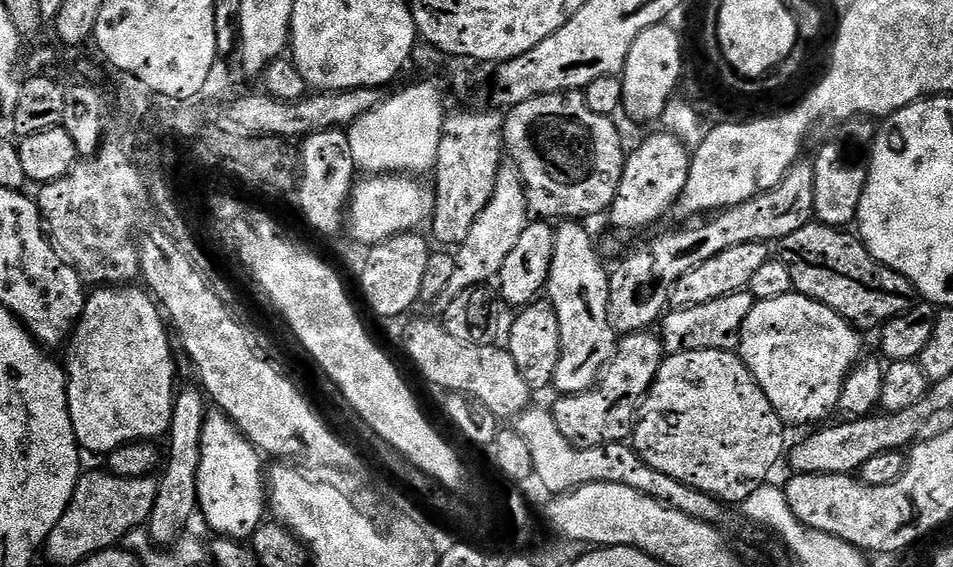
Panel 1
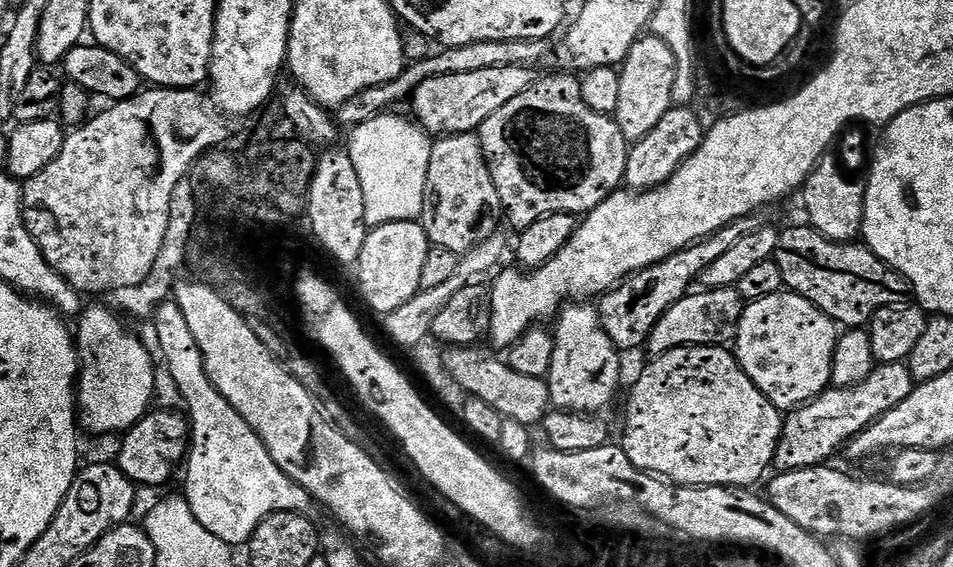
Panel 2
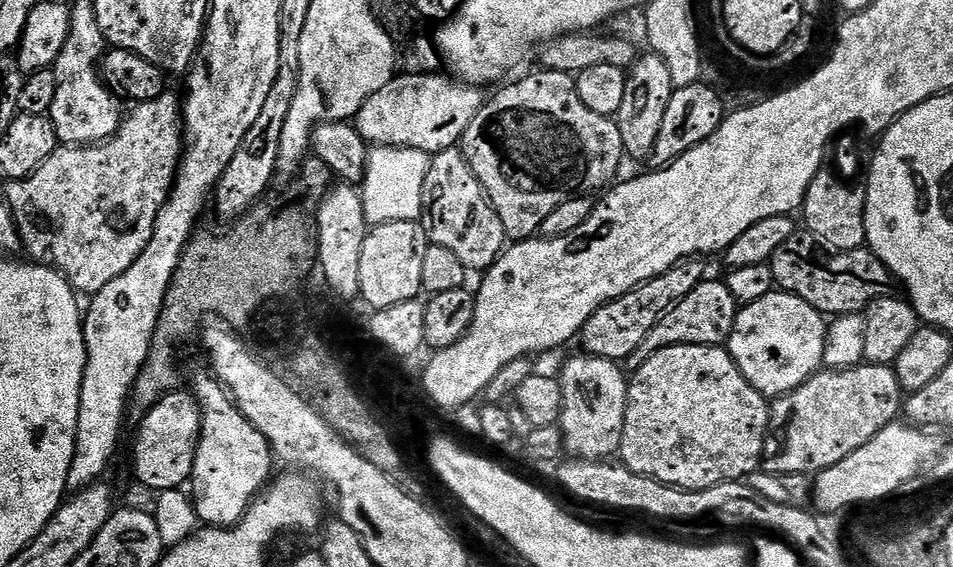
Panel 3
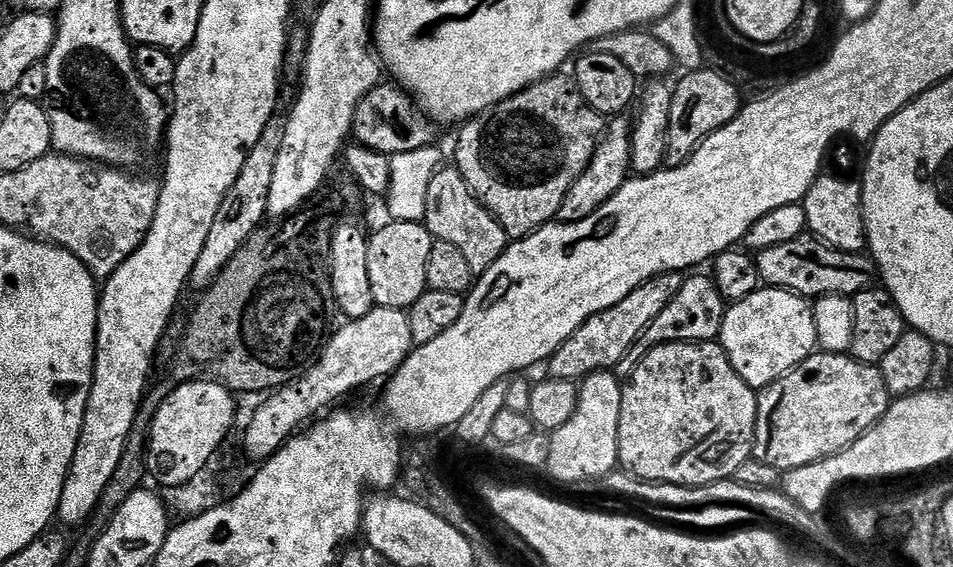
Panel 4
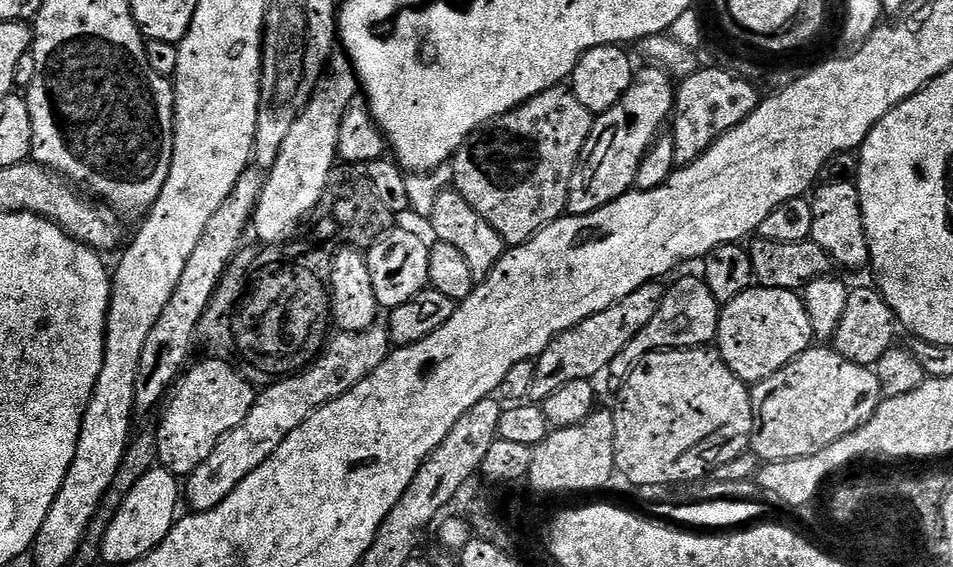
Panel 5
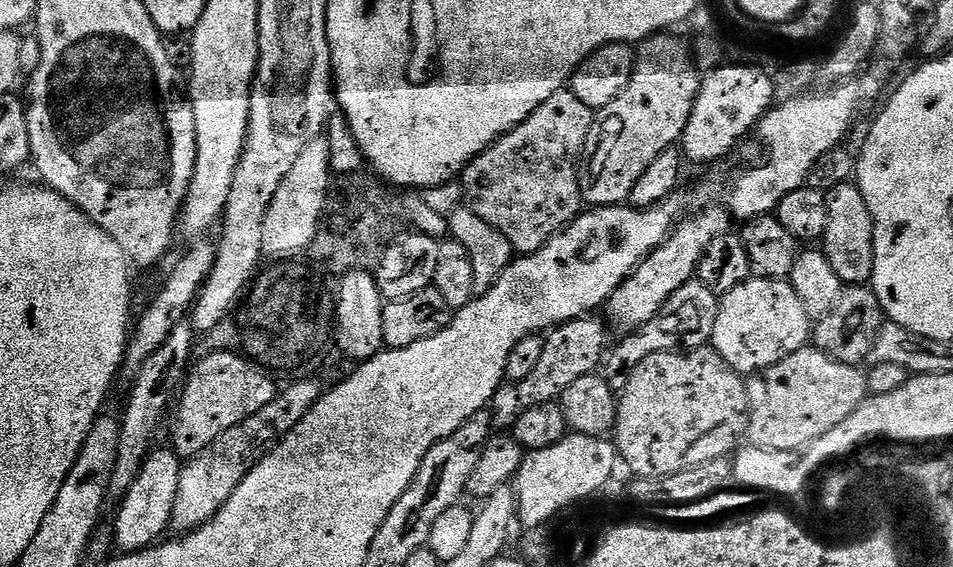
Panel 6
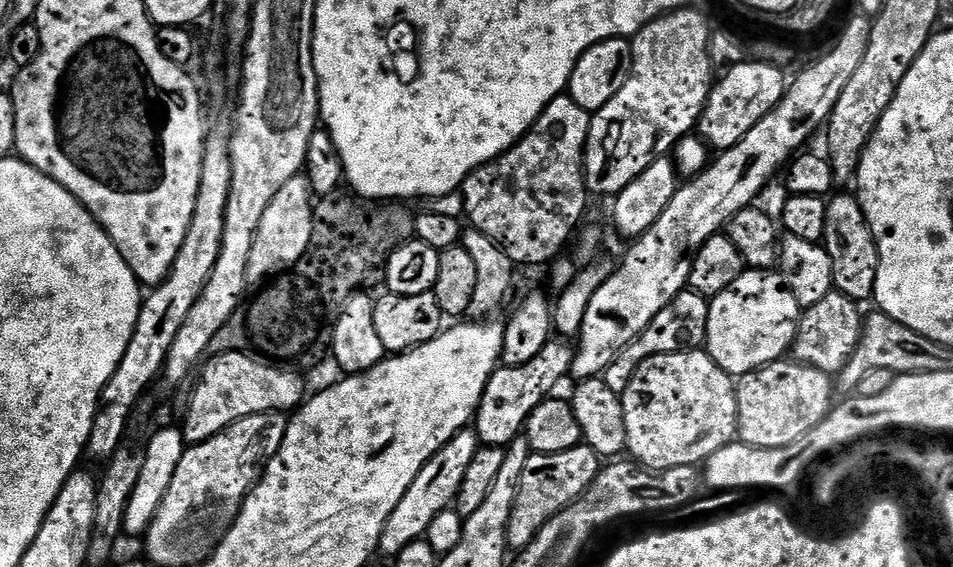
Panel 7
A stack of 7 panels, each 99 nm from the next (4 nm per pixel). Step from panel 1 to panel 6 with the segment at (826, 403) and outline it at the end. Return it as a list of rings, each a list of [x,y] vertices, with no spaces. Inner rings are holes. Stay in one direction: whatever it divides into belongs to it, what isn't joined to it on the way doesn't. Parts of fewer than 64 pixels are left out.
[[[750,278],[719,297],[719,301],[710,344],[735,372],[763,372],[809,343],[810,321],[788,280]]]

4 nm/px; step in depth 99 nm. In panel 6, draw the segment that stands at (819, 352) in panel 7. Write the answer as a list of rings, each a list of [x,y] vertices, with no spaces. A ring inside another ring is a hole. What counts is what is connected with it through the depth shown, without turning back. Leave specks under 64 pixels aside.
[[[850,284],[841,291],[838,302],[830,312],[815,321],[810,332],[810,340],[818,351],[829,356],[831,360],[860,366],[863,365],[863,360],[867,361],[871,357],[872,347],[884,323],[884,309],[880,307],[871,287]]]

